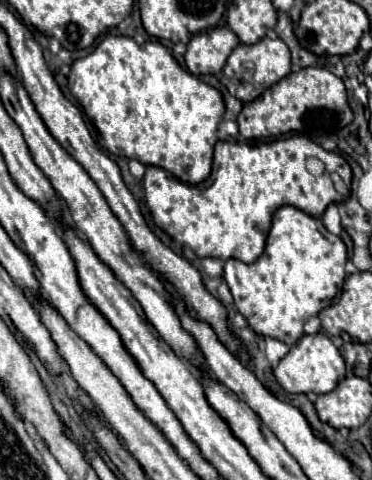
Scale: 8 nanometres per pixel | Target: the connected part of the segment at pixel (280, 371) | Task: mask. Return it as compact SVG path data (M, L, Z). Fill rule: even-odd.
M303 335L291 349L289 353L279 361L277 369L273 371L281 387L289 393L329 393L333 387L345 379L345 359L341 357L339 349L331 343L327 335Z

